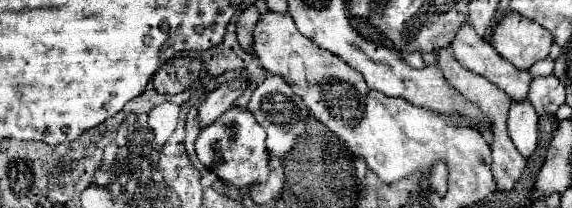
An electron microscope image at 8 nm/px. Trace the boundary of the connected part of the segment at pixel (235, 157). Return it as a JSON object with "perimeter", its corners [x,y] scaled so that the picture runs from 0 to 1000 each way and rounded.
{"perimeter":[[[406,514],[388,543],[371,601],[357,611],[343,668],[343,745],[346,764],[374,822],[392,880],[409,889],[416,909],[437,899],[444,880],[462,880],[469,861],[469,716],[465,716],[465,639],[451,601],[451,582],[430,524]]]}

